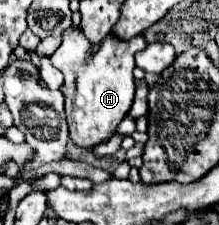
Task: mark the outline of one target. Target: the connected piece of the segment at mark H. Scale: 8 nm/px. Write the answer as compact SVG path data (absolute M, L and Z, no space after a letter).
M66 29L64 41L50 57L52 65L64 75L62 93L66 97L66 121L70 129L70 141L82 149L94 149L96 145L108 141L124 115L130 111L134 101L134 55L146 47L142 35L120 41L108 35L102 41L98 53L90 53L90 43L80 29Z

